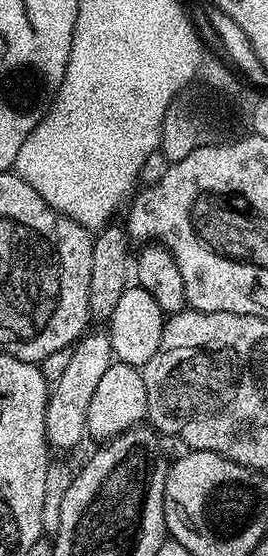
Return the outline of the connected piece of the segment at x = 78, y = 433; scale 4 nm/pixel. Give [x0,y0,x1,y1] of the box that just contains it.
[46,330,114,451]

